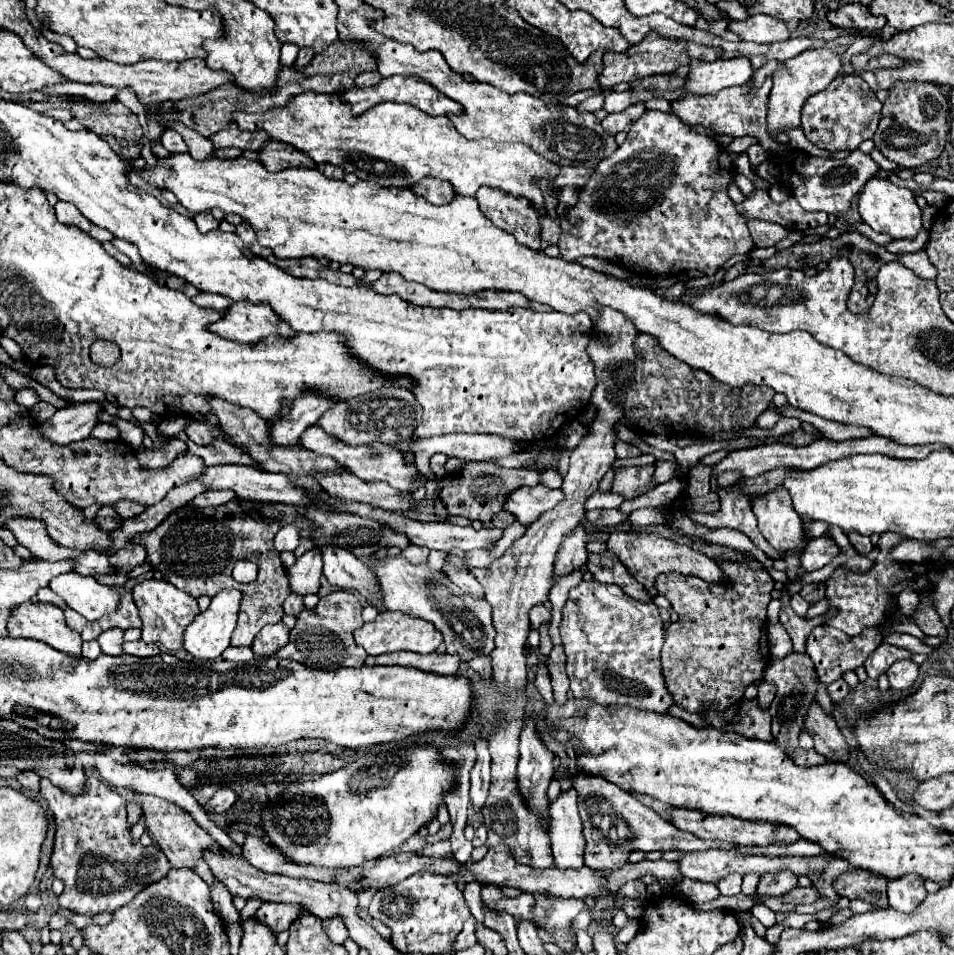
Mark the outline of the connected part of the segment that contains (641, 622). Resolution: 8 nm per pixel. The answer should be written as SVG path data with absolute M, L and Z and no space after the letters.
M580 582L570 590L562 610L560 636L574 698L592 698L602 706L626 704L660 714L672 704L660 674L664 628L656 604L630 600L614 584Z

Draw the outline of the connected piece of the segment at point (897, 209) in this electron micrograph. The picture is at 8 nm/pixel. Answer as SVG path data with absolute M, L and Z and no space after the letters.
M874 176L866 182L866 186L860 192L858 198L858 212L862 220L874 230L892 236L894 240L900 238L914 238L922 230L922 220L920 220L920 208L914 200L914 192L908 188L900 188L892 184L888 178Z

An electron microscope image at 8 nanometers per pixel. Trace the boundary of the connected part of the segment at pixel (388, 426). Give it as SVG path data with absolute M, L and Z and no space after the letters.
M380 388L354 400L338 402L330 410L322 414L316 422L326 434L342 440L348 446L362 446L370 442L384 442L384 444L398 444L398 440L406 440L406 436L414 434L414 428L422 420L422 406L414 398L412 392L404 388Z

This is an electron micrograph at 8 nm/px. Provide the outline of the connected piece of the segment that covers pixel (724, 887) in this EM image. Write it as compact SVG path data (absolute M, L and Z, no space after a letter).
M732 872L720 878L716 882L716 888L720 890L722 896L734 896L734 894L740 894L740 884L742 884L742 876L738 872Z

